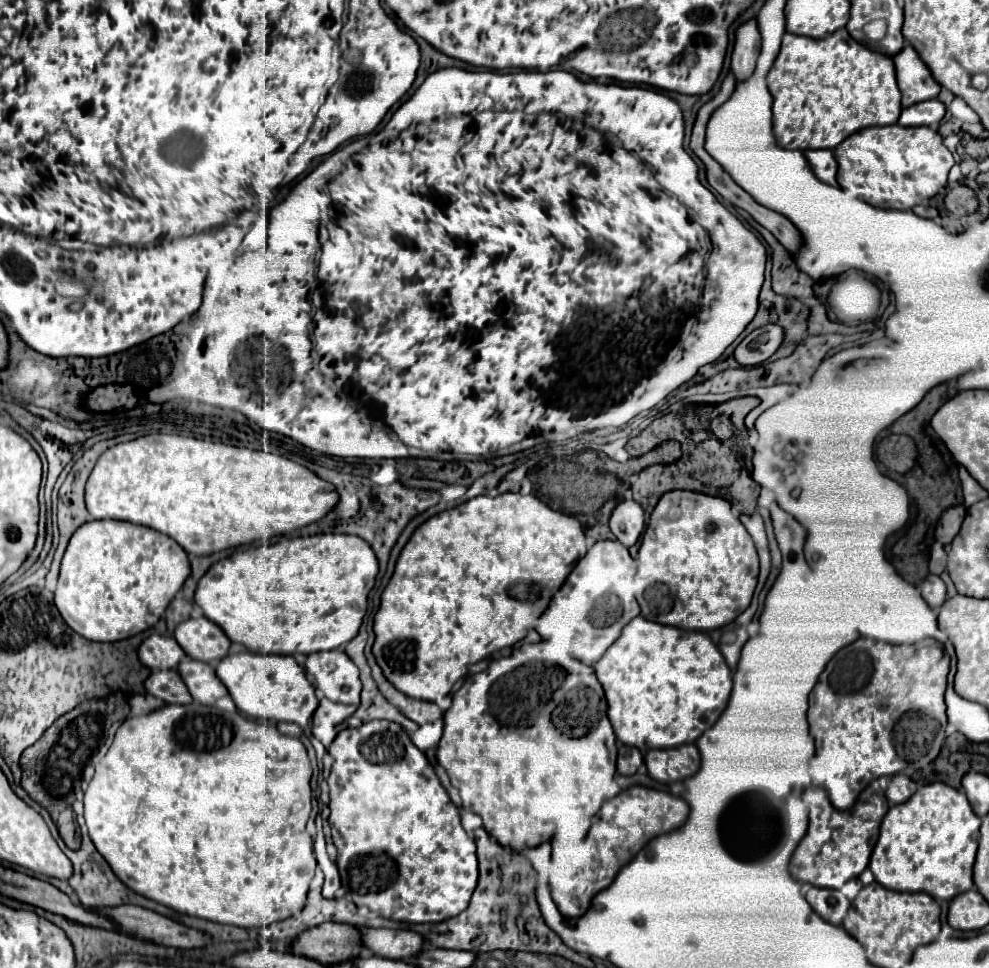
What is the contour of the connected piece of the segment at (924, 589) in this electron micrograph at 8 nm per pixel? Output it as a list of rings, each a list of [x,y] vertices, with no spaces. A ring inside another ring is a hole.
[[[929,574],[923,582],[921,582],[921,596],[925,598],[925,602],[931,606],[931,608],[939,608],[947,594],[945,594],[945,584],[939,576],[935,574]]]

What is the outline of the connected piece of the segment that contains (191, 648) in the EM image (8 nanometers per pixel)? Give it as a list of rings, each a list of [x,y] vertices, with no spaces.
[[[205,616],[189,618],[181,622],[175,628],[175,640],[185,650],[187,656],[197,658],[201,662],[213,662],[213,664],[227,656],[231,644],[225,632]]]

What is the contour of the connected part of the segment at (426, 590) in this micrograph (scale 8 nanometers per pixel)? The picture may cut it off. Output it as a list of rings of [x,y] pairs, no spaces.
[[[505,492],[495,498],[477,496],[431,516],[401,550],[373,618],[373,656],[385,678],[411,698],[435,702],[449,694],[453,684],[465,676],[469,664],[527,636],[533,620],[547,608],[551,596],[573,570],[573,562],[581,556],[585,556],[585,536],[579,520],[551,510],[531,494]]]

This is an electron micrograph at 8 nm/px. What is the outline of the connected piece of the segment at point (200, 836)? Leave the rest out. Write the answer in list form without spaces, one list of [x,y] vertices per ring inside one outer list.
[[[191,702],[187,706],[167,704],[145,716],[127,718],[119,726],[109,752],[95,766],[95,774],[93,774],[93,780],[89,782],[89,788],[85,790],[83,804],[85,804],[85,822],[89,828],[89,836],[97,848],[97,852],[109,862],[109,866],[117,874],[117,878],[125,886],[129,886],[133,892],[137,892],[149,900],[155,900],[159,904],[165,904],[181,914],[205,918],[205,920],[219,922],[219,924],[233,924],[233,926],[241,926],[241,928],[259,928],[259,926],[269,926],[273,922],[287,920],[287,918],[299,914],[307,904],[309,884],[311,884],[311,880],[315,876],[315,868],[317,868],[317,860],[313,854],[313,838],[305,830],[305,824],[311,814],[309,780],[313,774],[313,766],[311,766],[305,746],[301,744],[302,740],[296,736],[296,734],[303,736],[305,729],[291,722],[247,720],[247,718],[248,716],[238,709],[237,712],[225,712],[225,710],[219,710],[213,706],[201,706],[199,702]]]

